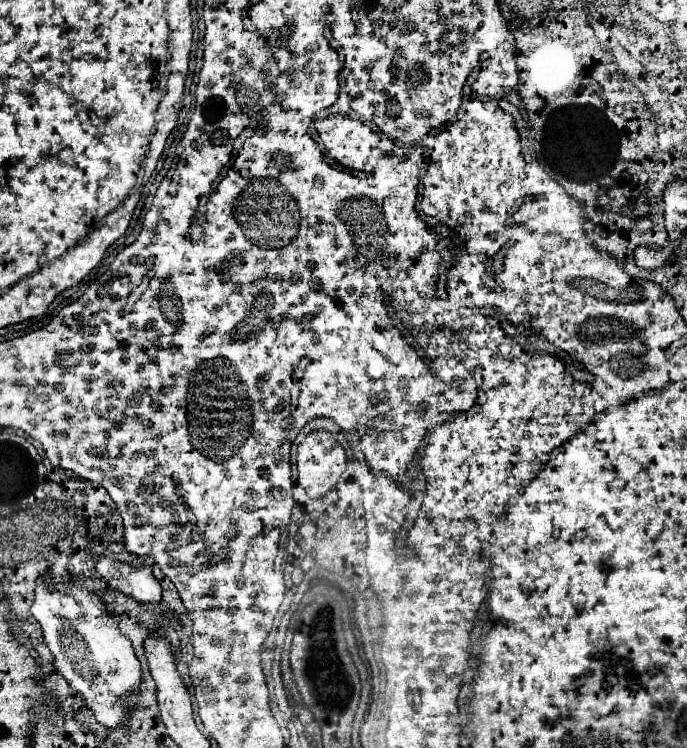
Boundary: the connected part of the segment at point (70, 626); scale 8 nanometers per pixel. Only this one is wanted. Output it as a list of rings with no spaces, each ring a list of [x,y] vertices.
[[[40,577],[34,589],[32,615],[44,631],[44,639],[54,655],[58,673],[72,685],[72,689],[76,689],[86,699],[88,707],[96,713],[96,719],[102,725],[106,725],[108,729],[118,729],[130,711],[130,707],[124,707],[124,695],[140,685],[140,661],[134,655],[130,639],[118,629],[116,615],[108,611],[108,603],[96,591],[84,589],[84,585],[74,577],[66,577],[58,583],[58,587],[48,587],[46,579]]]

